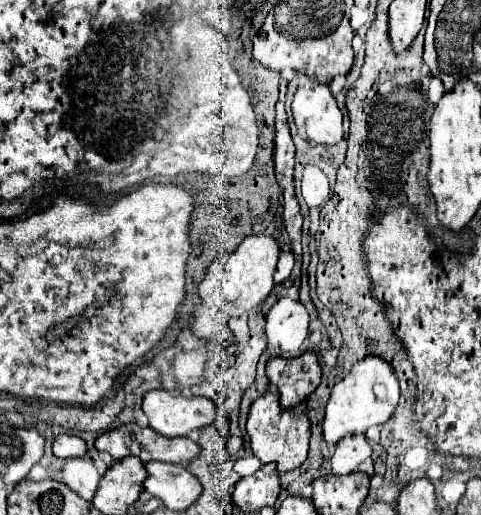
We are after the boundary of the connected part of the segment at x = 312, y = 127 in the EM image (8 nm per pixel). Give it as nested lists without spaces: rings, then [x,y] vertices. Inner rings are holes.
[[[309,80],[293,96],[293,118],[305,136],[317,144],[333,146],[343,138],[343,112],[329,86]]]

